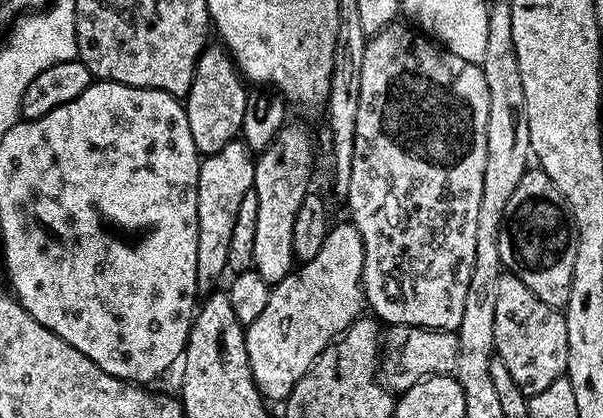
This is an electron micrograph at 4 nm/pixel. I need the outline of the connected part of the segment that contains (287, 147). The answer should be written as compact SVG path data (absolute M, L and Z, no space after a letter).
M285 126L270 142L268 148L259 153L256 160L256 177L252 183L258 194L258 226L254 230L254 258L251 271L256 272L268 283L275 286L292 272L297 263L294 254L294 218L298 214L298 206L310 195L308 183L312 180L312 136L304 128Z

